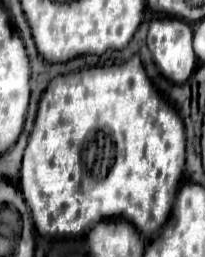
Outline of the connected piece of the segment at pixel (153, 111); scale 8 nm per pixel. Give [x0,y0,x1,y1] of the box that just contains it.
[20,54,186,238]

